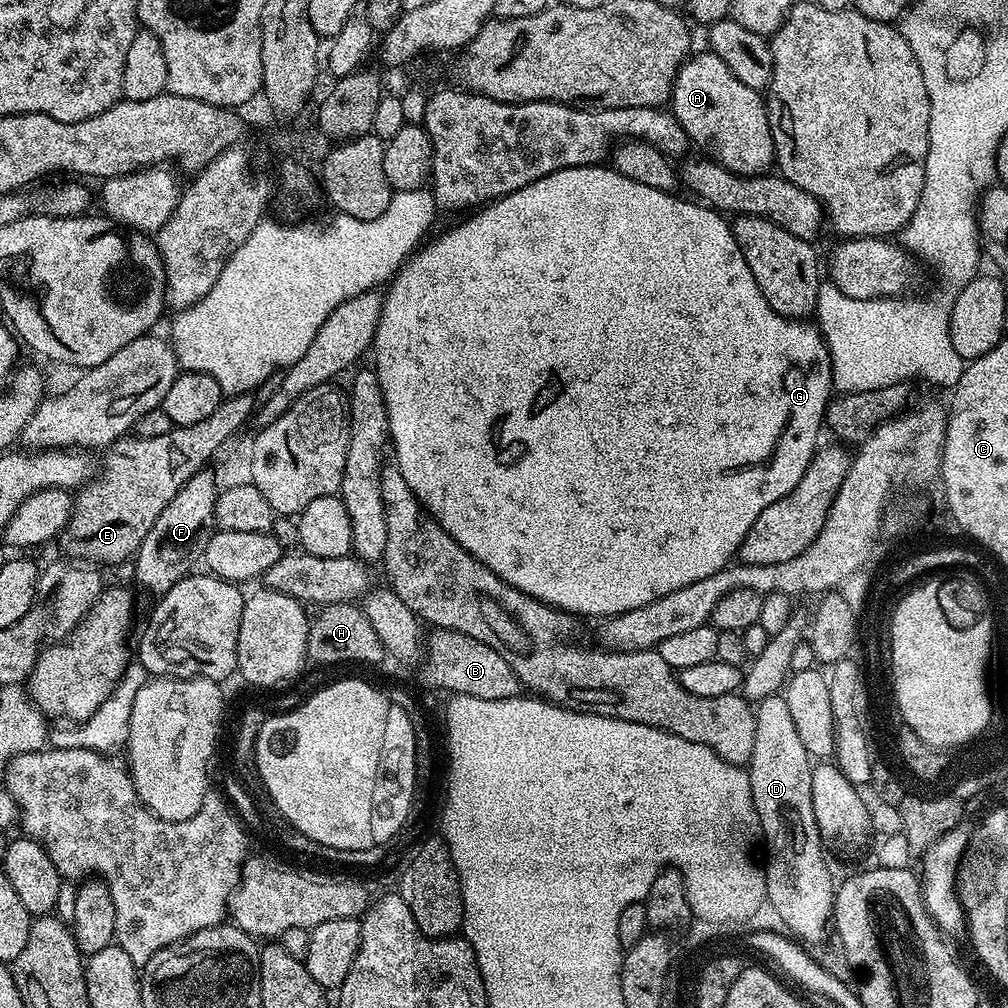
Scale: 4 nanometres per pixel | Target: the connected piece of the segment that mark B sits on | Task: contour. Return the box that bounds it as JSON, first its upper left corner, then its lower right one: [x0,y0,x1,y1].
[422,628,521,700]

